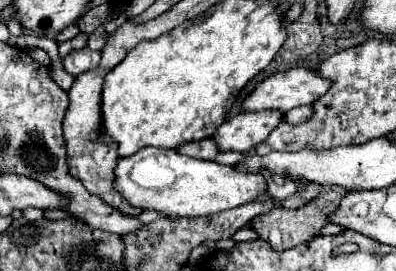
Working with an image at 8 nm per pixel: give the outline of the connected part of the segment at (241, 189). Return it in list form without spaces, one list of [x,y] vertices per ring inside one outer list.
[[[144,147],[144,151],[118,161],[116,189],[134,207],[156,209],[178,217],[198,217],[234,209],[258,199],[262,193],[266,193],[268,181],[262,173],[248,173],[236,165],[194,159],[160,147]]]

